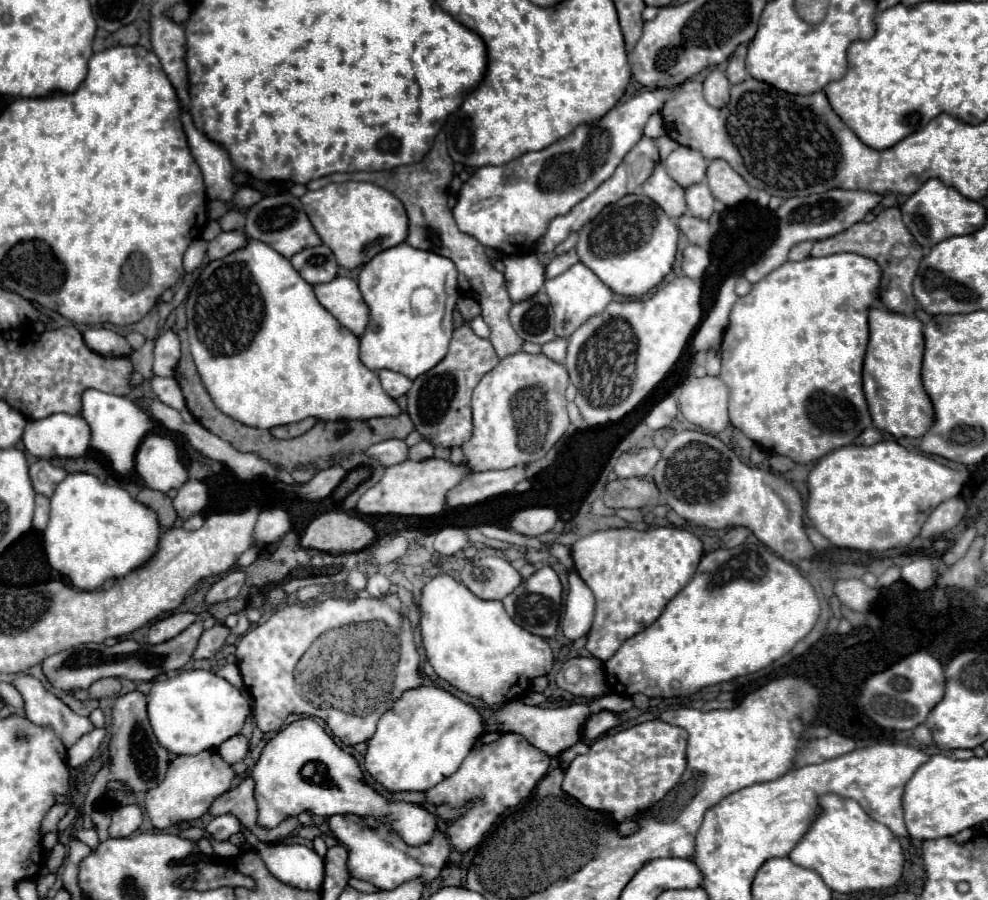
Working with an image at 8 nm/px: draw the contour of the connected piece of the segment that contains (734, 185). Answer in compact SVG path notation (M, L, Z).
M714 159L708 165L706 181L710 185L712 195L724 205L736 205L744 201L750 193L750 185L722 159Z

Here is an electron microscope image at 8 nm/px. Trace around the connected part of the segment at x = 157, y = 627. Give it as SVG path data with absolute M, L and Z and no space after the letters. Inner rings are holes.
M174 613L174 615L166 617L166 619L160 619L160 621L156 621L150 627L150 631L148 631L148 643L152 643L152 645L164 643L164 641L180 635L194 621L196 621L194 613Z

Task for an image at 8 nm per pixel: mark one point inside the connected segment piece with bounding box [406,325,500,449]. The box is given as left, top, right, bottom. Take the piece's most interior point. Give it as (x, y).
(439, 402)

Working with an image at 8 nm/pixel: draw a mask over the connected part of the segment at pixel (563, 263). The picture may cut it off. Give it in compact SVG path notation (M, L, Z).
M570 249L570 251L554 257L554 259L546 265L546 277L552 279L552 277L564 273L566 269L570 269L574 263L578 263L578 255L576 255L576 249Z

